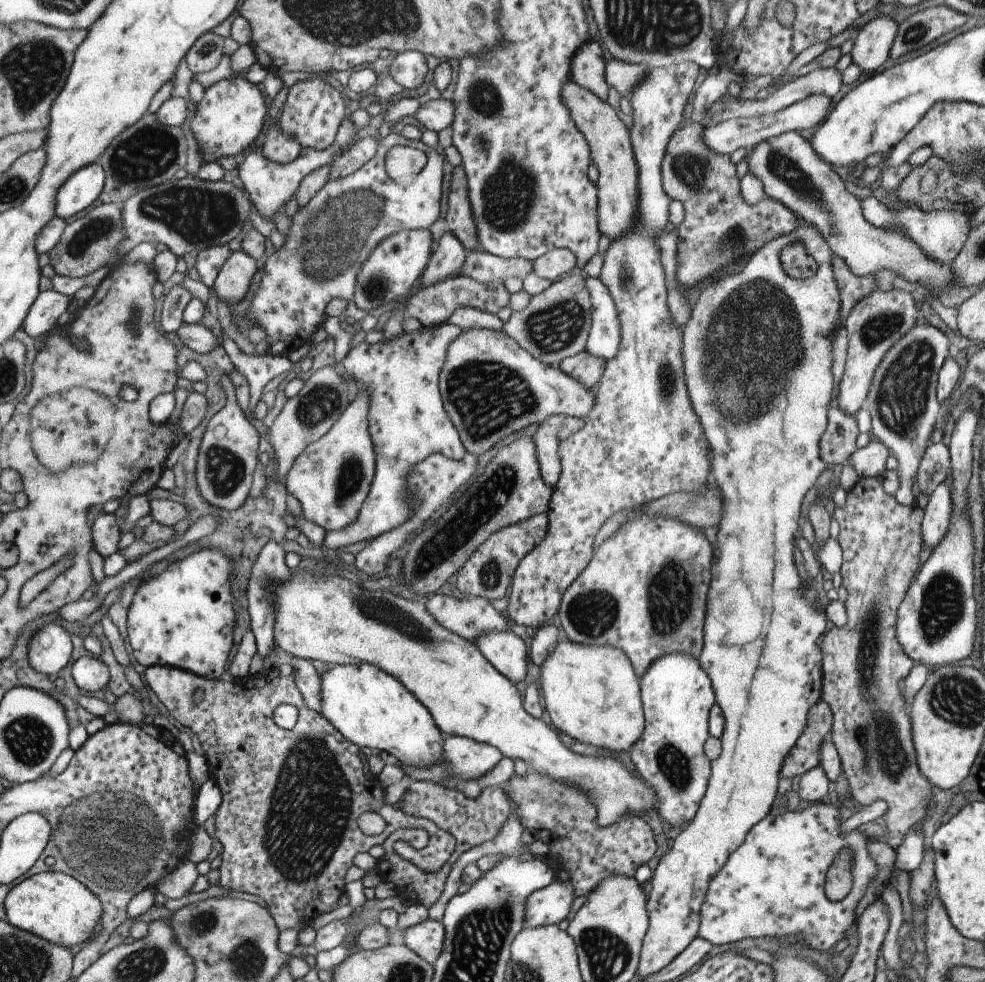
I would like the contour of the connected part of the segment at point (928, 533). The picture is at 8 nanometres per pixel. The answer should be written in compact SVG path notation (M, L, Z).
M948 478L942 481L927 498L920 523L920 536L921 542L933 552L933 548L941 542L941 536L945 536L951 518L952 503Z

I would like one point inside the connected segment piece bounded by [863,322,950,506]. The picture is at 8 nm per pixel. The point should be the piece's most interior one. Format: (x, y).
(901, 401)

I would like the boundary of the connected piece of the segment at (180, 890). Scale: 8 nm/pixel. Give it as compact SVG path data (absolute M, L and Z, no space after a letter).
M182 861L178 868L156 883L155 890L166 899L183 898L191 893L191 886L198 876L195 865L189 861Z

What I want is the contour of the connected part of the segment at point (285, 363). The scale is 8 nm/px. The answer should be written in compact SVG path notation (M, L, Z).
M219 329L215 332L220 336L220 346L227 354L234 369L247 379L249 399L251 399L249 408L253 408L255 402L259 402L261 391L272 378L293 370L293 364L287 356L271 355L267 352L262 356L246 356L237 349L235 342L226 334L220 332Z

